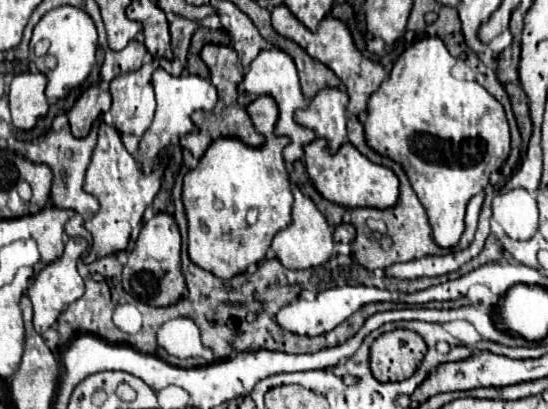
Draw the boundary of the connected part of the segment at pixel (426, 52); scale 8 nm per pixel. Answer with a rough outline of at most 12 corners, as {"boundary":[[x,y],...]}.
{"boundary":[[423,38],[369,98],[433,240],[509,156],[503,106]]}

